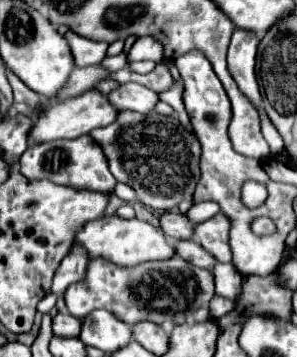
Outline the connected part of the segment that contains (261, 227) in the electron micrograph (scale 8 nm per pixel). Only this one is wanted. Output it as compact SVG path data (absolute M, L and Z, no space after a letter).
M255 218L251 222L251 230L255 234L259 234L259 236L265 236L265 234L273 234L277 228L275 228L275 224L269 218Z

